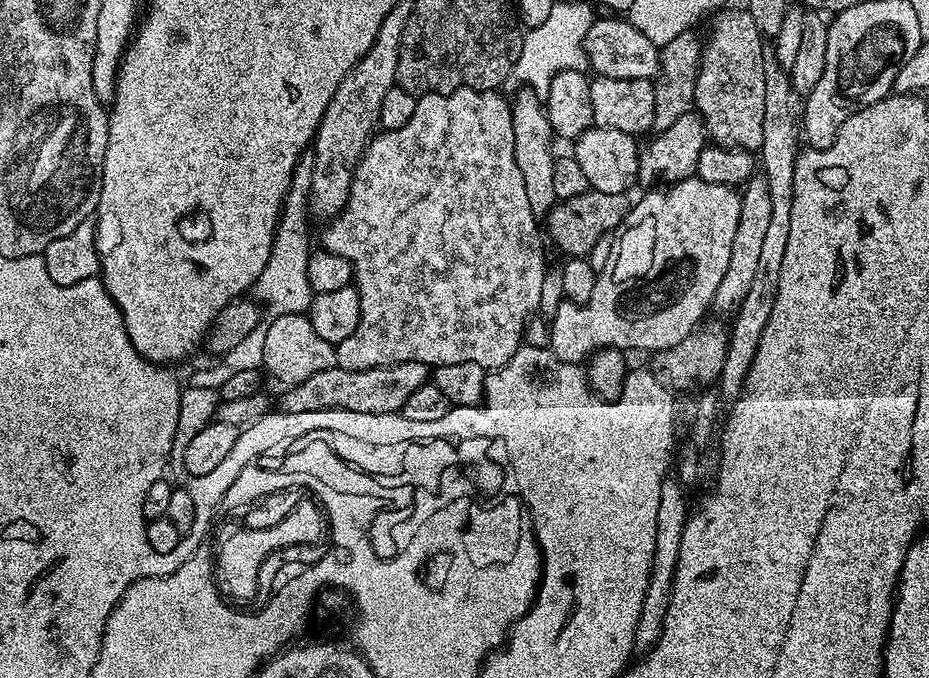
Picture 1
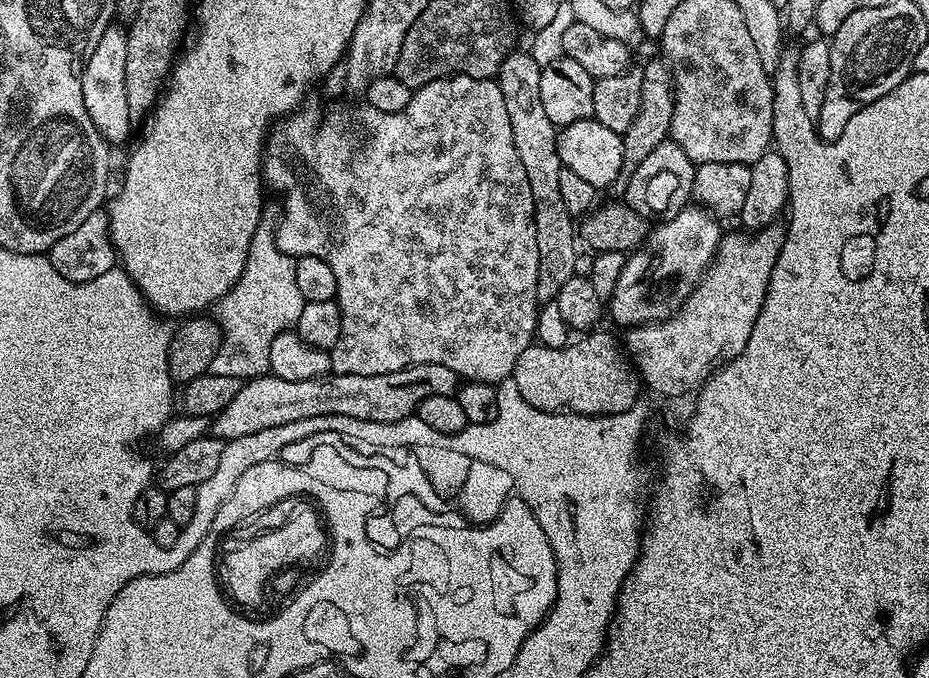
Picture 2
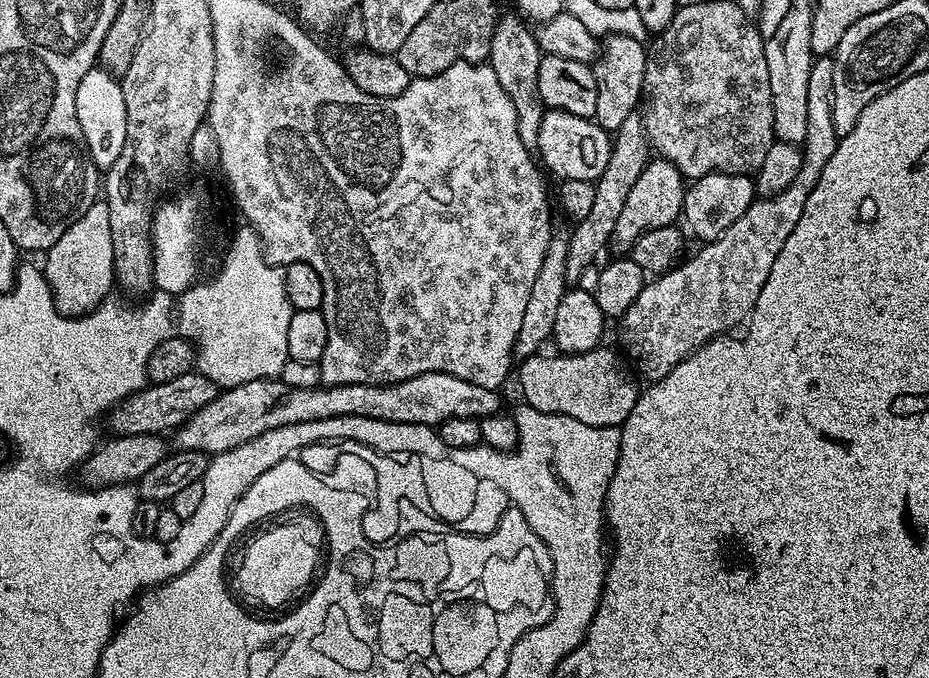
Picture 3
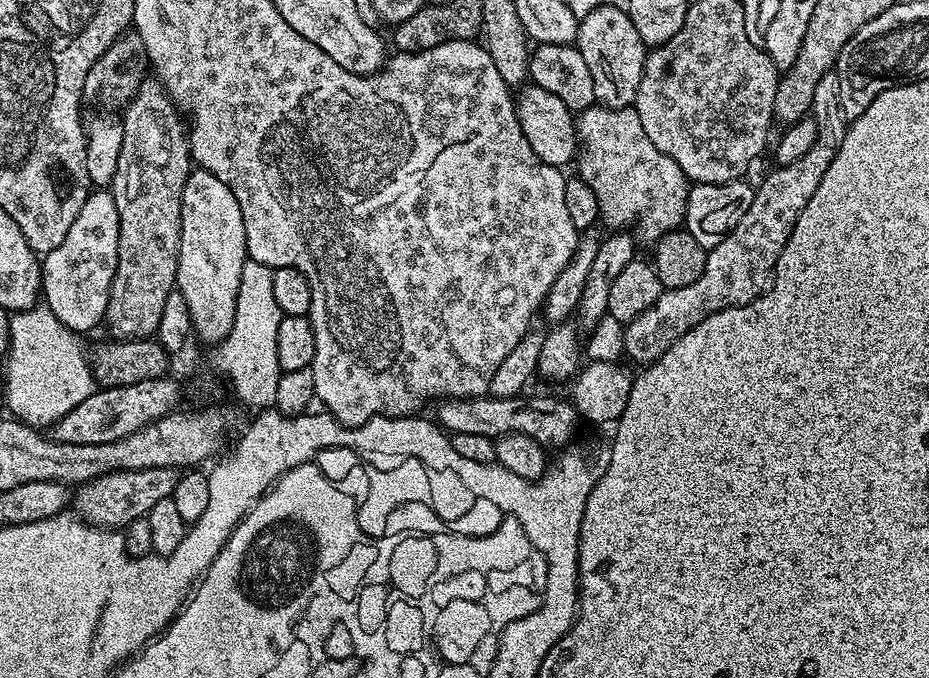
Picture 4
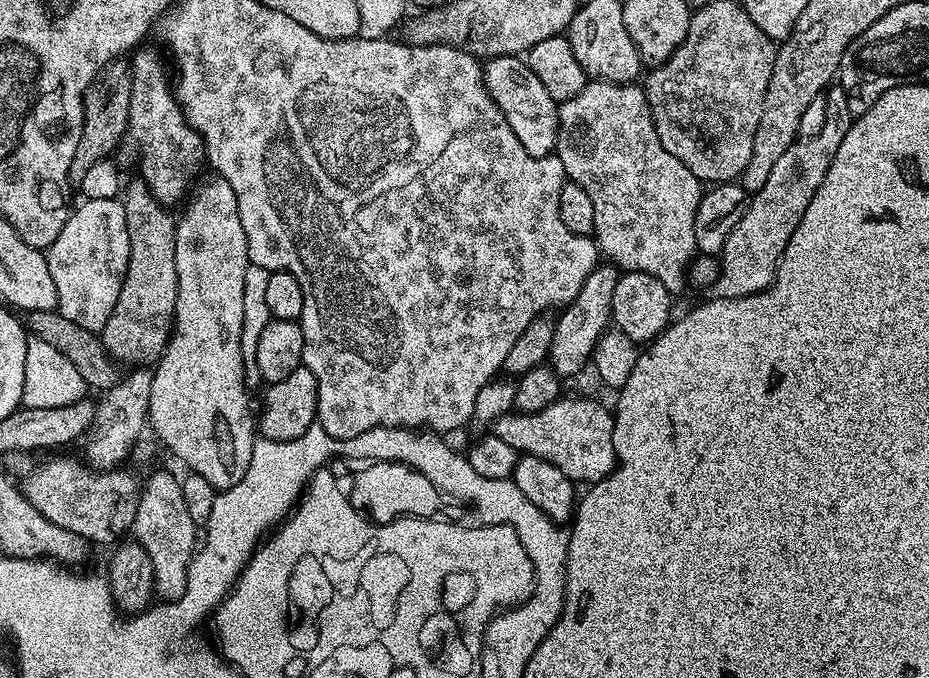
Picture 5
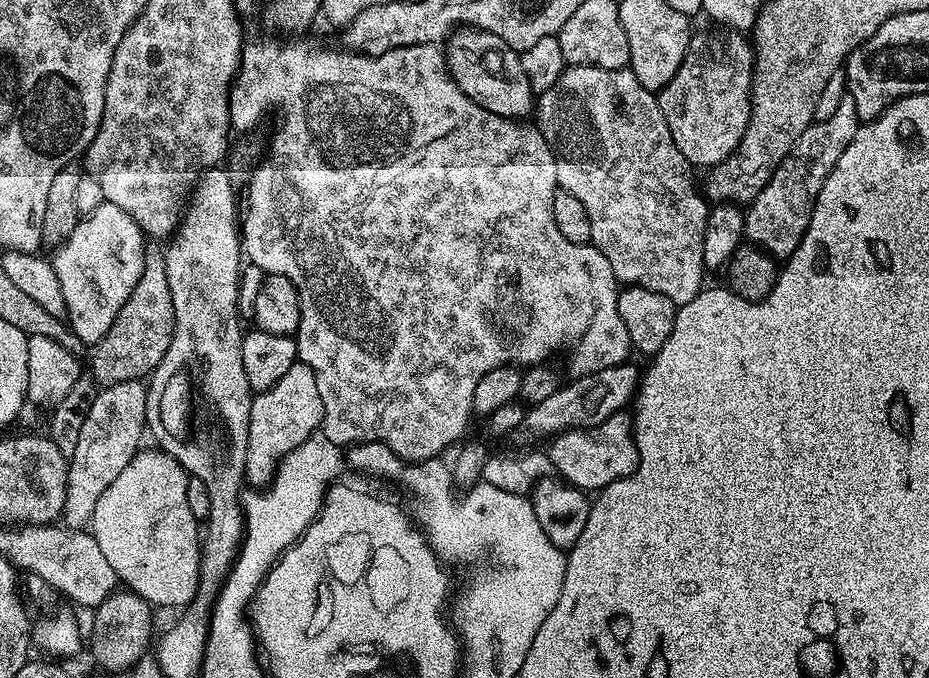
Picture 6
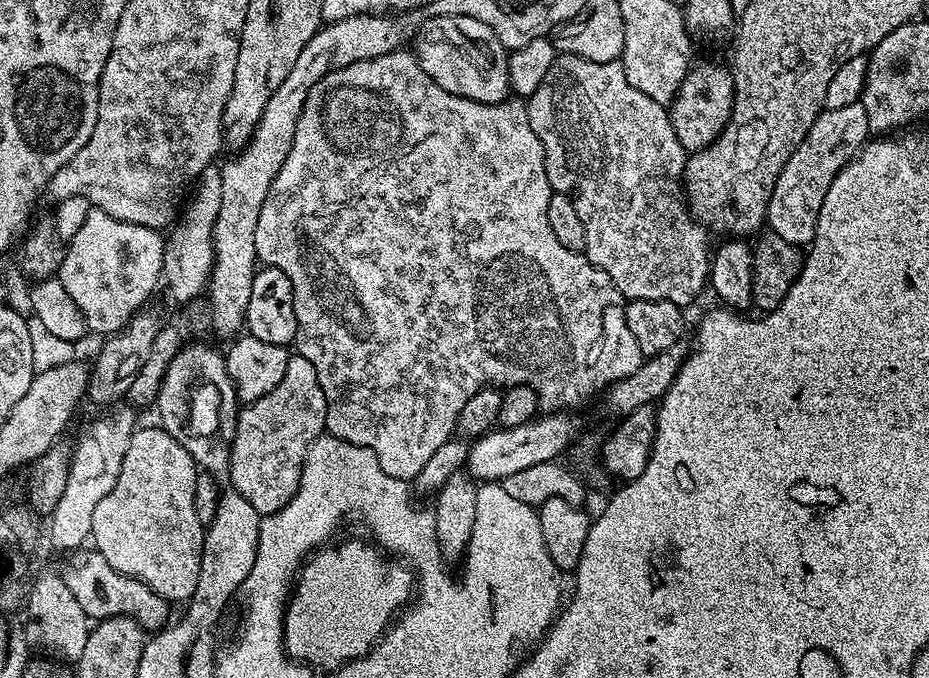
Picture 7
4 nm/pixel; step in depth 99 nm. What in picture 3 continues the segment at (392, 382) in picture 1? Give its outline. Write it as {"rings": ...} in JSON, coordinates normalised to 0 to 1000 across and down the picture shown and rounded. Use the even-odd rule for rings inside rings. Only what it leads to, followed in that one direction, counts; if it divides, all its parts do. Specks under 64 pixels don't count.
{"rings":[[[475,549],[450,552],[450,558],[437,558],[423,566],[355,566],[338,572],[313,572],[299,558],[260,563],[260,569],[234,577],[230,593],[217,599],[213,611],[209,611],[196,630],[188,633],[188,659],[195,667],[209,664],[231,670],[252,664],[252,658],[260,658],[260,652],[269,652],[269,646],[278,646],[278,640],[286,640],[286,634],[299,634],[299,628],[316,628],[316,622],[338,622],[361,614],[389,614],[407,617],[416,622],[441,622],[466,628],[473,628],[484,617],[517,619],[522,614],[535,612],[539,606],[538,583],[535,574],[510,569],[510,563],[497,563],[497,558],[489,558],[489,552]]]}

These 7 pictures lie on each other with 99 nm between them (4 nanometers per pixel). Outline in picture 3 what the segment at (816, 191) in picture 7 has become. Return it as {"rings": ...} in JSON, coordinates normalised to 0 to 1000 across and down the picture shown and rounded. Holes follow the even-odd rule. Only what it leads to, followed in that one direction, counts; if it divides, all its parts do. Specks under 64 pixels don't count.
{"rings":[[[895,81],[877,84],[864,125],[868,133],[868,168],[863,173],[865,237],[863,251],[859,251],[859,263],[855,263],[855,268],[850,268],[850,274],[846,274],[846,280],[837,286],[811,295],[803,316],[799,316],[799,322],[794,322],[794,327],[790,327],[790,333],[786,333],[772,354],[761,355],[741,385],[737,382],[720,395],[718,401],[699,412],[694,417],[691,434],[682,440],[682,451],[678,451],[674,463],[666,466],[671,524],[690,556],[694,555],[694,562],[705,563],[717,558],[717,552],[721,552],[726,540],[733,537],[756,509],[792,487],[788,484],[795,485],[809,465],[809,454],[816,445],[816,434],[820,434],[820,422],[825,422],[825,410],[829,410],[833,381],[837,381],[837,369],[842,369],[842,357],[846,357],[846,351],[850,351],[850,344],[855,341],[855,333],[859,333],[859,322],[863,322],[863,310],[868,310],[868,292],[872,280],[876,280],[885,251],[889,251],[889,239],[898,233],[898,221],[904,214],[906,205],[898,192],[897,84]]]}

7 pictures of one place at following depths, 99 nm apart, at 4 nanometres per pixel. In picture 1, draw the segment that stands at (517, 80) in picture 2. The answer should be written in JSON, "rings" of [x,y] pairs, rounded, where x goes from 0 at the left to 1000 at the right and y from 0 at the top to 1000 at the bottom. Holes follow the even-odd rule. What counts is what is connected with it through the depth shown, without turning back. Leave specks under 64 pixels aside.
{"rings":[[[560,127],[557,131],[555,143],[550,143],[549,147],[553,180],[553,233],[558,239],[558,251],[562,251],[562,270],[566,273],[566,292],[571,298],[571,310],[578,322],[586,322],[601,299],[596,286],[596,239],[598,237],[596,223],[594,224],[596,196],[582,137],[567,127]]]}

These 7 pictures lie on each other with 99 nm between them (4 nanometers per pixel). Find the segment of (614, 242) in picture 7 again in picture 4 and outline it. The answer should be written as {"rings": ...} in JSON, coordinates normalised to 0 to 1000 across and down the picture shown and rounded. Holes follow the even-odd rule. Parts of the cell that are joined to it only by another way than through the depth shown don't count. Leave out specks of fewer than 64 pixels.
{"rings":[[[638,156],[619,173],[620,205],[622,208],[622,243],[624,242],[623,264],[639,280],[639,292],[644,292],[646,324],[654,339],[676,339],[679,330],[685,330],[684,347],[698,358],[705,361],[716,345],[731,338],[736,327],[738,304],[741,302],[741,279],[743,267],[741,258],[700,204],[695,204],[695,192],[691,189],[691,174],[687,174],[684,158],[651,159]]]}

